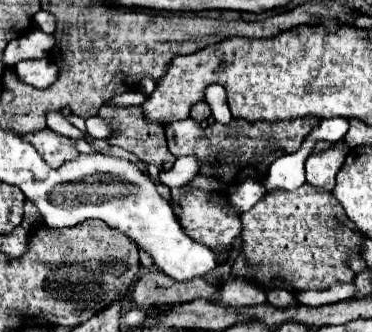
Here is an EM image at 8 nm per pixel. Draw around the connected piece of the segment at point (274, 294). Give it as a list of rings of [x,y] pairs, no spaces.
[[[271,289],[271,291],[267,291],[267,301],[273,305],[273,307],[291,307],[291,305],[295,305],[297,301],[295,301],[295,297],[293,297],[293,293],[289,293],[289,291],[285,291],[285,289]]]

